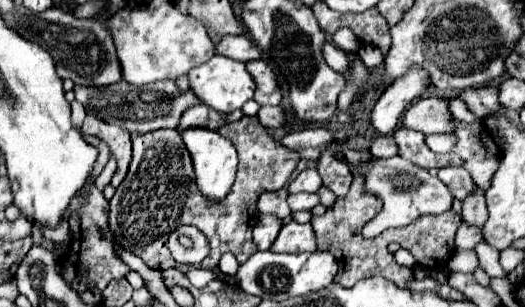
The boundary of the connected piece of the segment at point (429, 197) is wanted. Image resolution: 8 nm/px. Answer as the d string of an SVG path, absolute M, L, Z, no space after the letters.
M391 156L391 158L373 158L365 162L349 162L347 158L341 160L343 164L349 166L351 174L361 174L363 176L363 186L367 194L373 194L383 200L387 206L387 216L389 220L381 222L381 230L365 230L365 238L375 238L387 228L395 226L405 226L425 214L443 214L445 210L451 208L453 196L447 190L447 186L437 178L431 176L425 168L401 158L401 156Z

